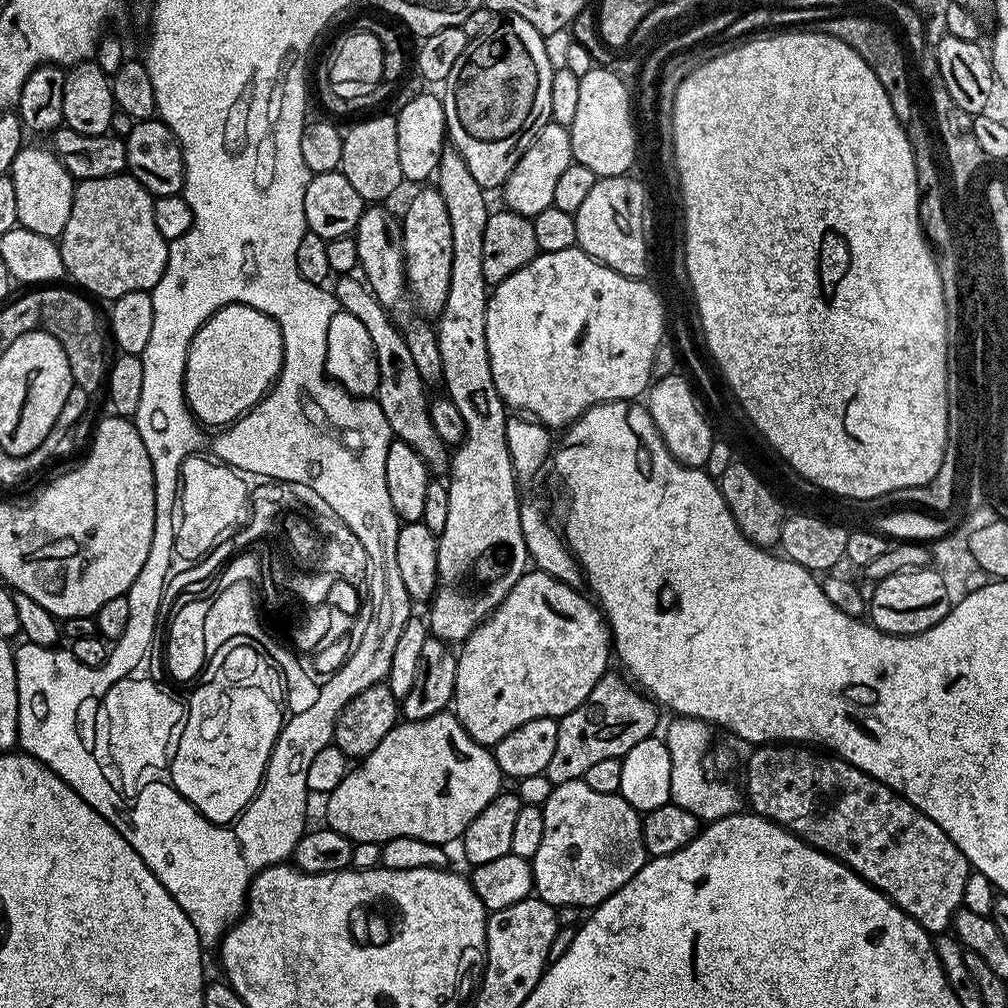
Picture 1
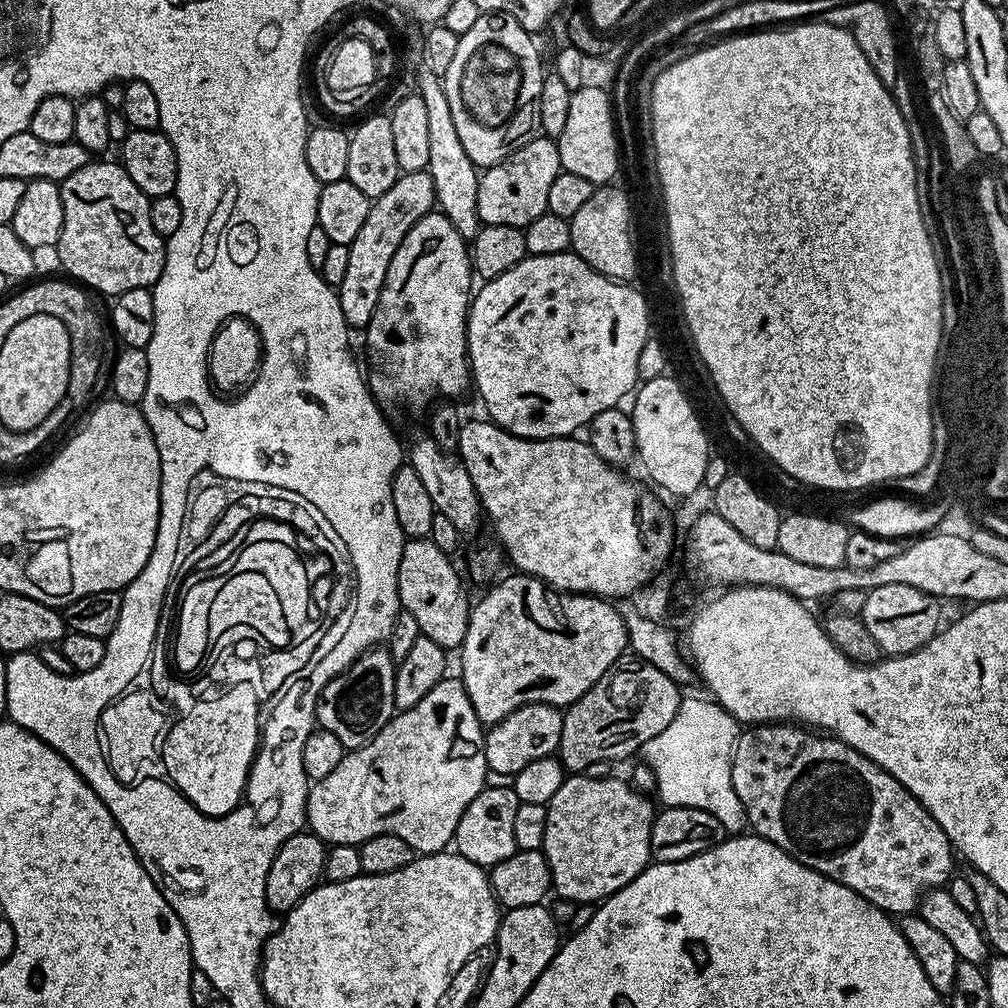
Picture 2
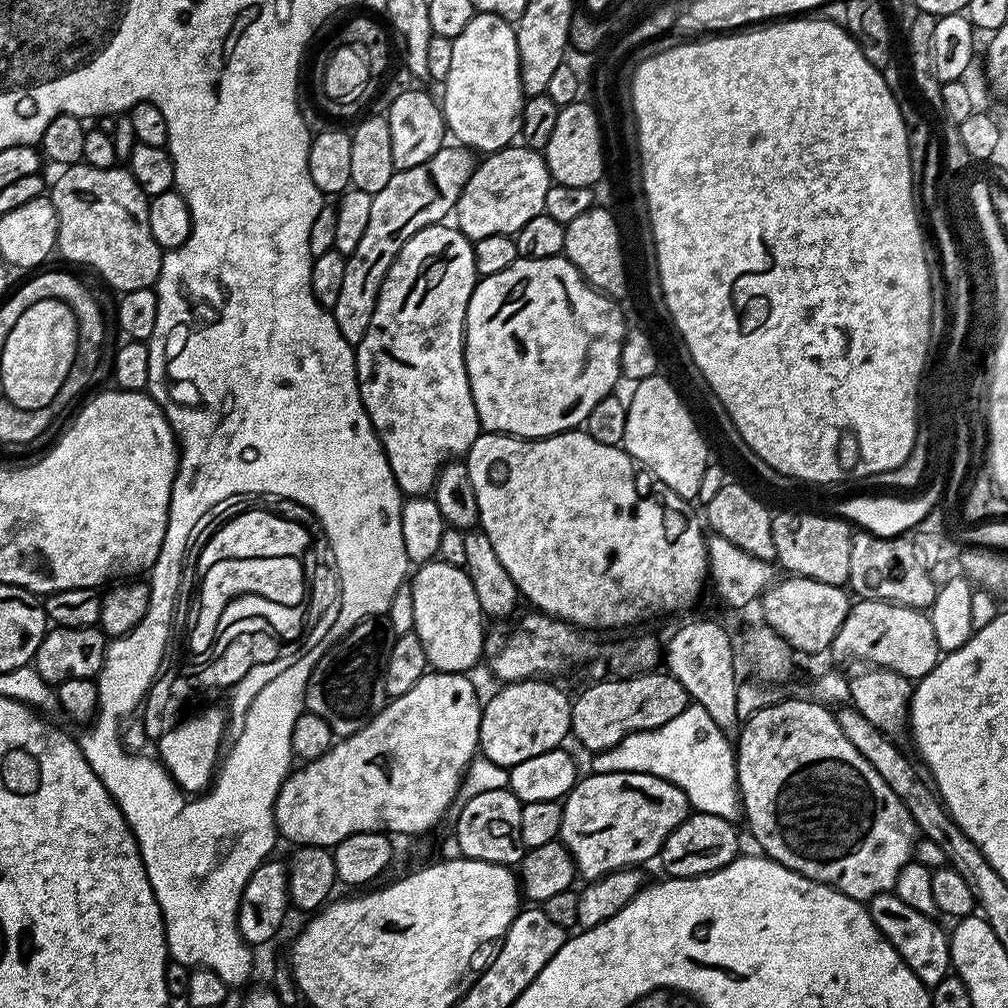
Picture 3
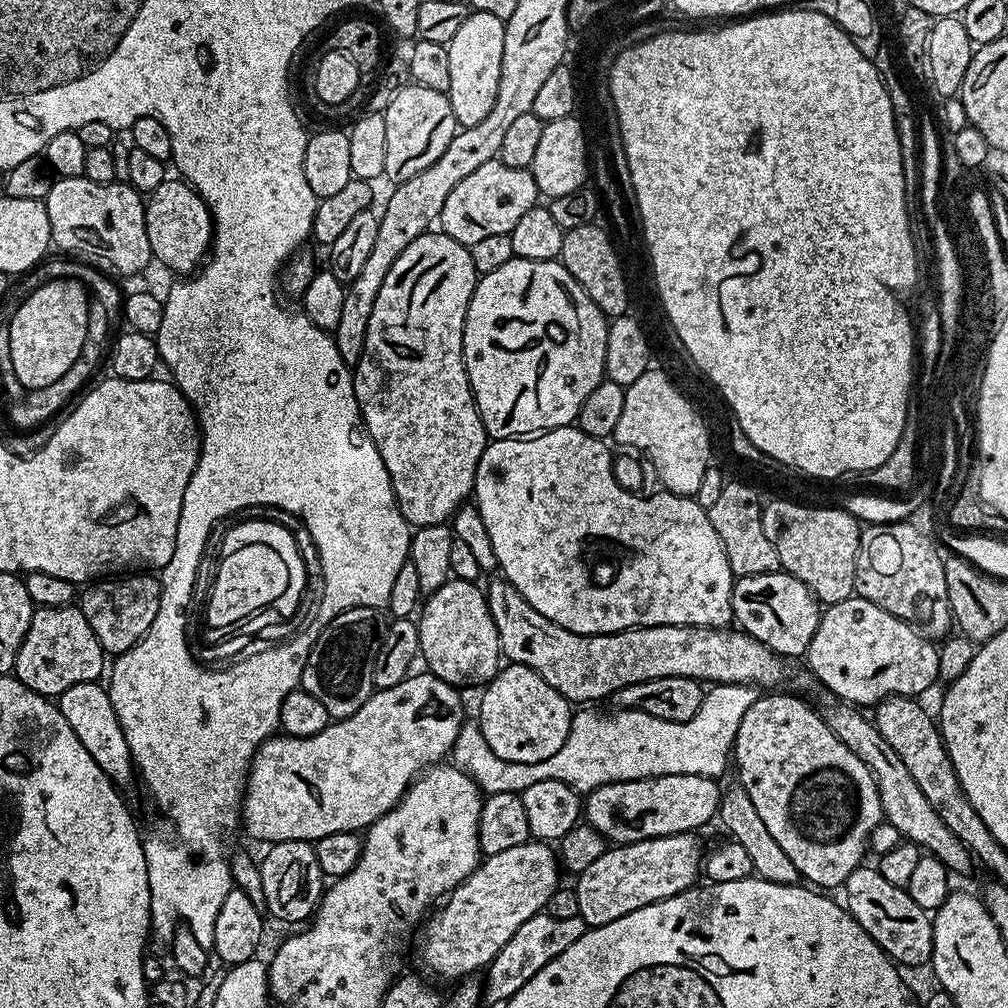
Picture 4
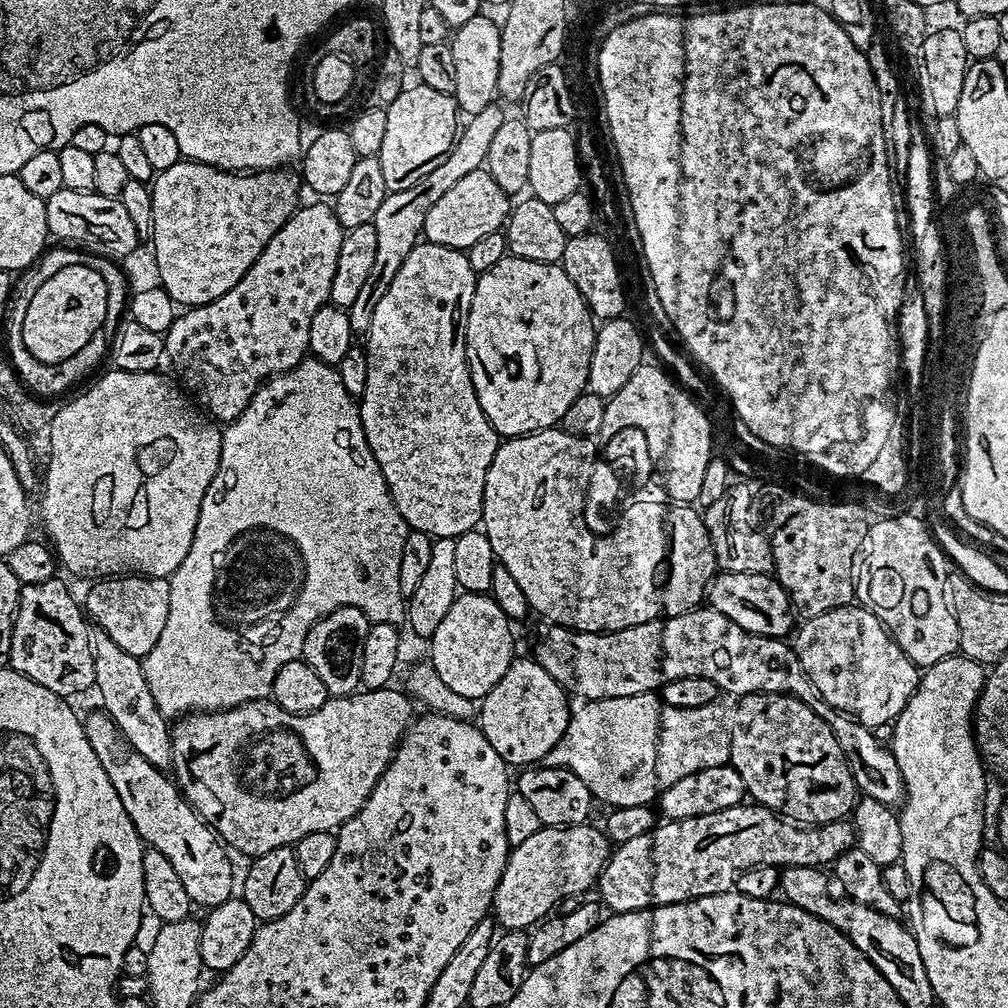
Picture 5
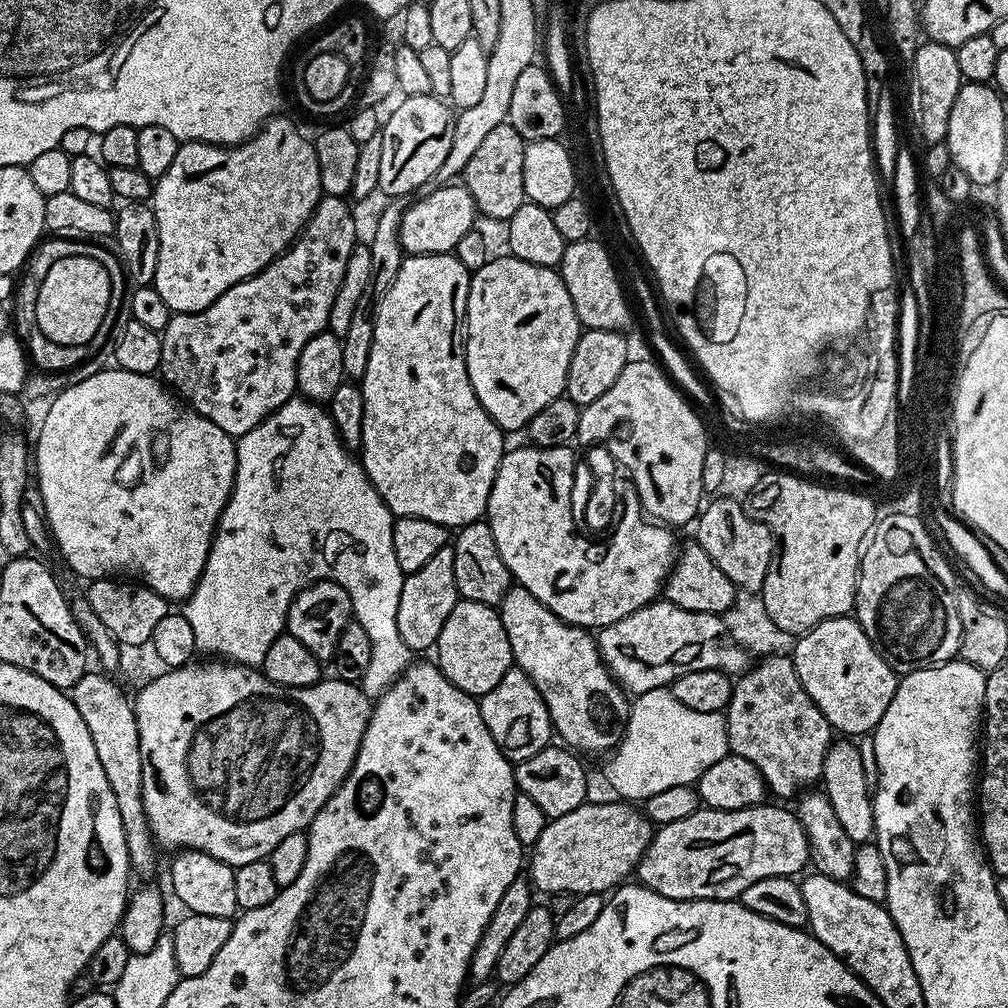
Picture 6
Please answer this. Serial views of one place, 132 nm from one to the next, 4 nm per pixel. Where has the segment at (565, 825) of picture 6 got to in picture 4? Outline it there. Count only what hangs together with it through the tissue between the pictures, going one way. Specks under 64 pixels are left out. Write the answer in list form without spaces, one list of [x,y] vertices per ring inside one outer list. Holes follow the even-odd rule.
[[[529,839],[527,844],[502,850],[502,854],[484,856],[470,878],[448,893],[440,910],[427,919],[420,950],[425,966],[451,982],[487,969],[498,950],[510,942],[514,930],[544,911],[550,894],[561,887],[560,872],[557,849],[539,840]]]

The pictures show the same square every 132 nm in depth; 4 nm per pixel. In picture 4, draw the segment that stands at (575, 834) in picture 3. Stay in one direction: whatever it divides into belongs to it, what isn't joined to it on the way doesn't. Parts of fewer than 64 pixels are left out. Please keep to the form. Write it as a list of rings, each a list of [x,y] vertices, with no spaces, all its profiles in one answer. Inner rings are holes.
[[[666,774],[665,776],[614,782],[587,793],[582,804],[582,812],[588,825],[601,832],[605,841],[611,842],[613,845],[633,844],[639,840],[662,838],[670,834],[696,832],[700,830],[703,824],[708,824],[711,820],[717,819],[722,788],[721,785],[716,784],[719,783],[713,777],[699,776],[698,774]]]

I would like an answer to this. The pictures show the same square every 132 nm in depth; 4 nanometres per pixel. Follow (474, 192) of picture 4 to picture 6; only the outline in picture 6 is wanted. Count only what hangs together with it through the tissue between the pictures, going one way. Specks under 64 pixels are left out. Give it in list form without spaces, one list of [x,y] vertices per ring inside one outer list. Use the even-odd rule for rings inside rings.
[[[453,182],[443,186],[436,186],[431,189],[429,196],[421,200],[413,199],[408,209],[404,211],[404,217],[400,223],[400,246],[408,256],[442,256],[455,253],[462,234],[473,231],[475,220],[478,220],[476,203],[472,195],[468,193],[463,183]]]

